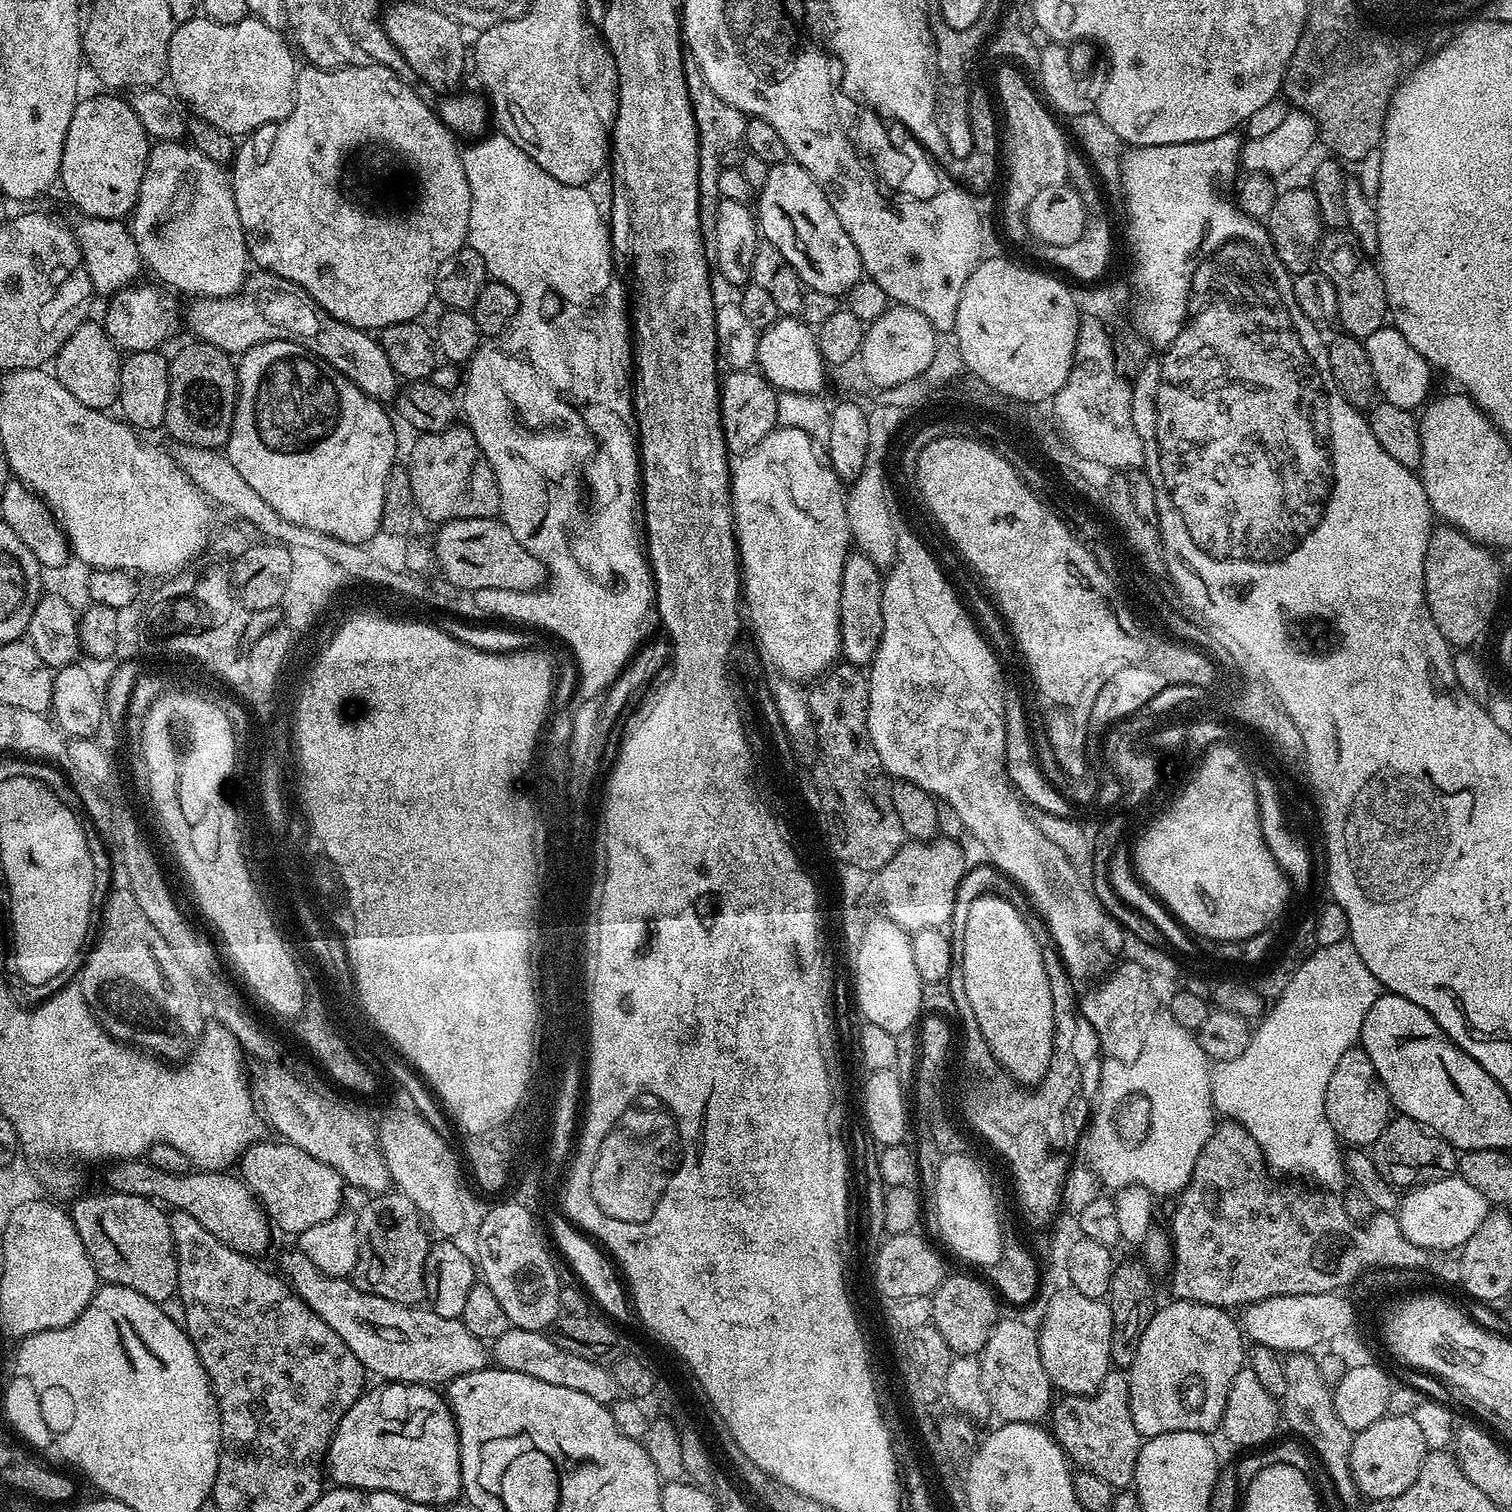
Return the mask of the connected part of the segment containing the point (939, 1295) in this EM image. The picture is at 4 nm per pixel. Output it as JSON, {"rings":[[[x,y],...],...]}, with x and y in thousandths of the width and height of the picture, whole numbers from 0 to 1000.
{"rings":[[[625,843],[620,853],[616,855],[616,876],[626,885],[626,890],[632,897],[646,897],[652,890],[655,880],[659,876],[660,857],[646,844]]]}

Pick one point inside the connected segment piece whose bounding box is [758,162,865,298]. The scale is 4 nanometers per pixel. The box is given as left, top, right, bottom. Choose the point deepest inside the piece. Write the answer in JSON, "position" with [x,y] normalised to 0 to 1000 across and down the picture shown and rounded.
{"position":[526,142]}

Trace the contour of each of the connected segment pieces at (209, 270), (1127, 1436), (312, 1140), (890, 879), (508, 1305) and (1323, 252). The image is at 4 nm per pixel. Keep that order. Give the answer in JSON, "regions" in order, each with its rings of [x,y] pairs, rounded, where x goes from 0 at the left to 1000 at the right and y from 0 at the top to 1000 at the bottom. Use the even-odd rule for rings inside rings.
{"regions":[[[[105,93],[99,99],[86,153],[93,174],[114,192],[143,198],[156,195],[163,186],[165,170],[151,118],[146,109],[122,95]]],[[[733,907],[727,918],[719,923],[702,923],[696,929],[695,939],[696,949],[712,972],[729,978],[739,985],[745,985],[751,979],[755,950],[747,935],[746,911],[743,907]]],[[[173,703],[172,707],[169,709],[167,717],[165,714],[165,724],[170,736],[173,739],[174,743],[177,743],[183,749],[182,750],[186,755],[198,759],[205,765],[209,766],[210,769],[215,769],[216,771],[220,772],[226,777],[228,784],[239,786],[241,790],[251,790],[256,788],[259,786],[259,778],[258,774],[253,768],[253,763],[249,757],[249,754],[246,753],[247,746],[243,746],[241,743],[242,739],[238,735],[227,735],[225,733],[222,733],[217,728],[214,728],[208,720],[204,717],[200,717],[197,712],[190,709],[187,706],[187,703],[181,704]]],[[[622,555],[596,558],[589,570],[589,573],[584,577],[581,584],[581,591],[595,614],[604,612],[604,616],[607,616],[607,612],[608,615],[612,615],[620,614],[620,610],[626,612],[626,607],[622,606],[622,597],[628,597],[628,602],[630,604],[633,603],[631,586],[634,586],[634,581],[637,581],[639,572],[635,569],[634,560],[630,556]]],[[[344,796],[328,796],[321,801],[313,825],[313,833],[319,849],[327,853],[337,876],[351,881],[364,879],[371,870],[372,846],[365,837],[365,831],[354,813],[353,800]]],[[[878,152],[873,157],[873,163],[870,167],[870,175],[872,179],[882,189],[885,194],[886,214],[889,214],[888,219],[902,226],[909,218],[916,216],[915,208],[919,208],[918,195],[915,191],[915,185],[913,183],[912,177],[906,173],[905,167],[899,165],[899,161],[892,152]]]]}

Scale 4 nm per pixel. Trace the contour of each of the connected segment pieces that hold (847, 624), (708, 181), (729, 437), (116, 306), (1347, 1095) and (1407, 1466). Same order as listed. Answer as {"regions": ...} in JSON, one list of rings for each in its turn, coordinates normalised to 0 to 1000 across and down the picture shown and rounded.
{"regions":[[[[562,364],[557,374],[557,388],[556,388],[556,430],[558,436],[562,439],[576,440],[583,422],[583,390],[585,381],[572,365]]],[[[457,36],[453,36],[452,48],[454,49],[454,60],[458,68],[458,75],[460,79],[462,97],[463,97],[463,104],[462,104],[463,154],[466,155],[466,162],[471,163],[474,160],[475,136],[478,132],[475,126],[478,99],[480,99],[480,97],[485,97],[491,93],[495,79],[492,75],[488,73],[485,70],[483,70],[483,67],[478,67],[478,65],[475,65],[475,62],[472,62],[472,60],[470,60],[470,54],[467,54],[467,52],[464,49],[464,44],[462,44],[462,38],[459,38]]],[[[491,243],[481,247],[482,249],[479,248],[476,252],[476,278],[479,295],[485,302],[489,303],[499,298],[504,290],[507,290],[515,282],[515,259],[502,245]]],[[[87,188],[75,194],[69,206],[67,216],[69,222],[79,232],[87,234],[89,233],[104,232],[110,225],[112,224],[120,214],[118,209],[118,202],[113,194],[108,194],[106,190],[99,188]]],[[[899,692],[892,693],[888,700],[885,700],[882,710],[880,710],[880,718],[877,718],[877,739],[880,745],[882,745],[884,751],[892,758],[907,758],[919,742],[918,724],[909,708],[909,702],[906,702]]],[[[915,937],[909,943],[896,948],[894,950],[893,967],[894,977],[897,978],[899,987],[905,993],[922,991],[930,985],[938,978],[938,972],[942,969],[943,956],[938,940],[933,937]]]]}

